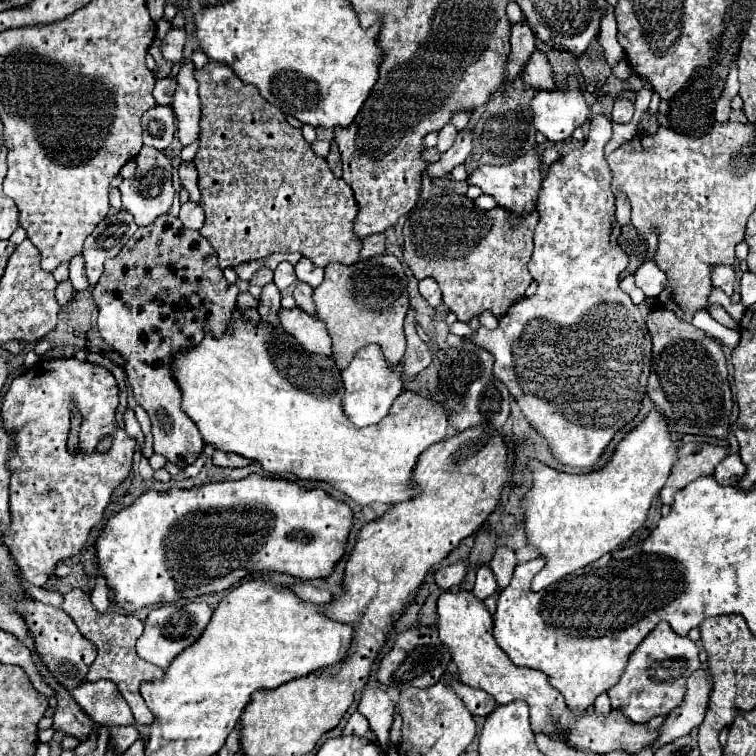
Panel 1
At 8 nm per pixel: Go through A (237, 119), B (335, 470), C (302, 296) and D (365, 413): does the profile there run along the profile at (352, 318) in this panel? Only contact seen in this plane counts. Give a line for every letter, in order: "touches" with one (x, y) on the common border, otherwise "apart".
A: touches (341, 263)
B: touches (335, 363)
C: touches (313, 301)
D: touches (368, 345)

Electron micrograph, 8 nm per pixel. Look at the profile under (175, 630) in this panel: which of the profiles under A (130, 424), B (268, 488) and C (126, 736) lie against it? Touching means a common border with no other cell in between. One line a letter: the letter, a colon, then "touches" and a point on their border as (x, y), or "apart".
A: apart
B: touches (174, 601)
C: apart

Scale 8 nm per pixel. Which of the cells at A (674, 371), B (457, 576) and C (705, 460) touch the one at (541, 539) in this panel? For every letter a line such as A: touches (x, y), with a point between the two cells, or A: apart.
A: touches (665, 417)
B: apart
C: touches (670, 471)

